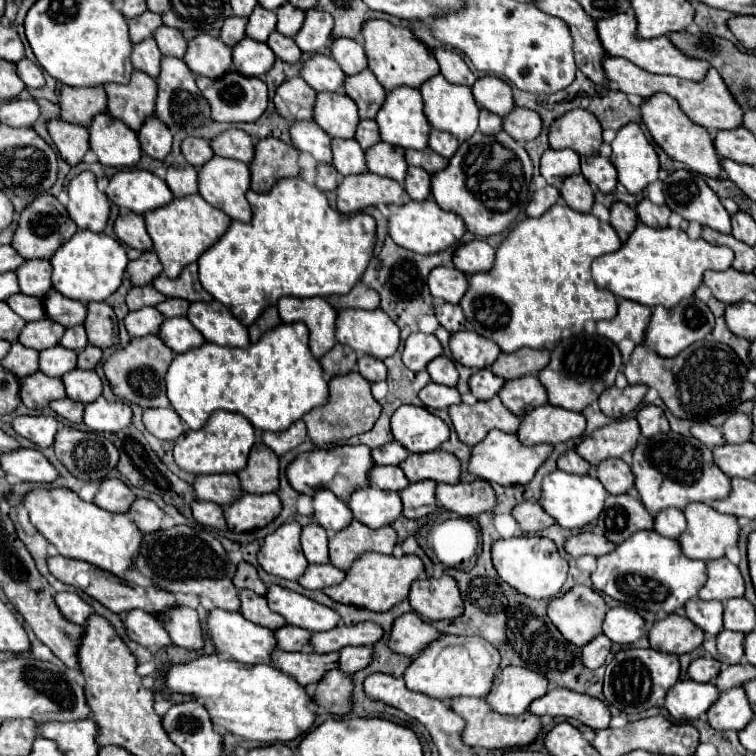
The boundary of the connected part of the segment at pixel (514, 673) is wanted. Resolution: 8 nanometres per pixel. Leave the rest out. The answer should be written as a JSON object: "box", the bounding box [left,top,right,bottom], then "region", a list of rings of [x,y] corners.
{"box":[488,667,548,715],"region":[[[504,667],[488,691],[488,705],[502,715],[522,715],[528,705],[548,691],[548,679],[526,667]]]}

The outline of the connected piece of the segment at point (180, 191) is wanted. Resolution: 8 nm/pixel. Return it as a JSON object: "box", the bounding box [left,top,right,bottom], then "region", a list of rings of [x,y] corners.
{"box":[166,165,198,197],"region":[[[186,165],[182,169],[168,169],[166,183],[174,197],[186,197],[198,193],[198,171],[192,165]]]}

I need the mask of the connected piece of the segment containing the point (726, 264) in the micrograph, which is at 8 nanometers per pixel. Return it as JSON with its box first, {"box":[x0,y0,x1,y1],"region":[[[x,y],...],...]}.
{"box":[592,223,734,307],"region":[[[638,223],[630,239],[610,255],[602,255],[592,263],[592,277],[600,289],[614,293],[618,299],[636,301],[646,307],[676,307],[682,299],[694,295],[702,285],[706,271],[730,269],[734,253],[728,247],[714,247],[704,239],[690,239],[682,229],[650,229]]]}

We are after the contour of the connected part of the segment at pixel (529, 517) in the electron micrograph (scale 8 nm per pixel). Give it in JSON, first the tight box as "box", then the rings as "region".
{"box":[512,501,556,533],"region":[[[530,501],[518,503],[514,507],[512,515],[516,517],[516,521],[520,523],[520,529],[524,533],[536,533],[536,531],[542,531],[556,523],[556,521],[552,521],[552,517],[548,517],[548,513],[544,513],[544,509],[540,509],[538,503],[530,503]]]}

